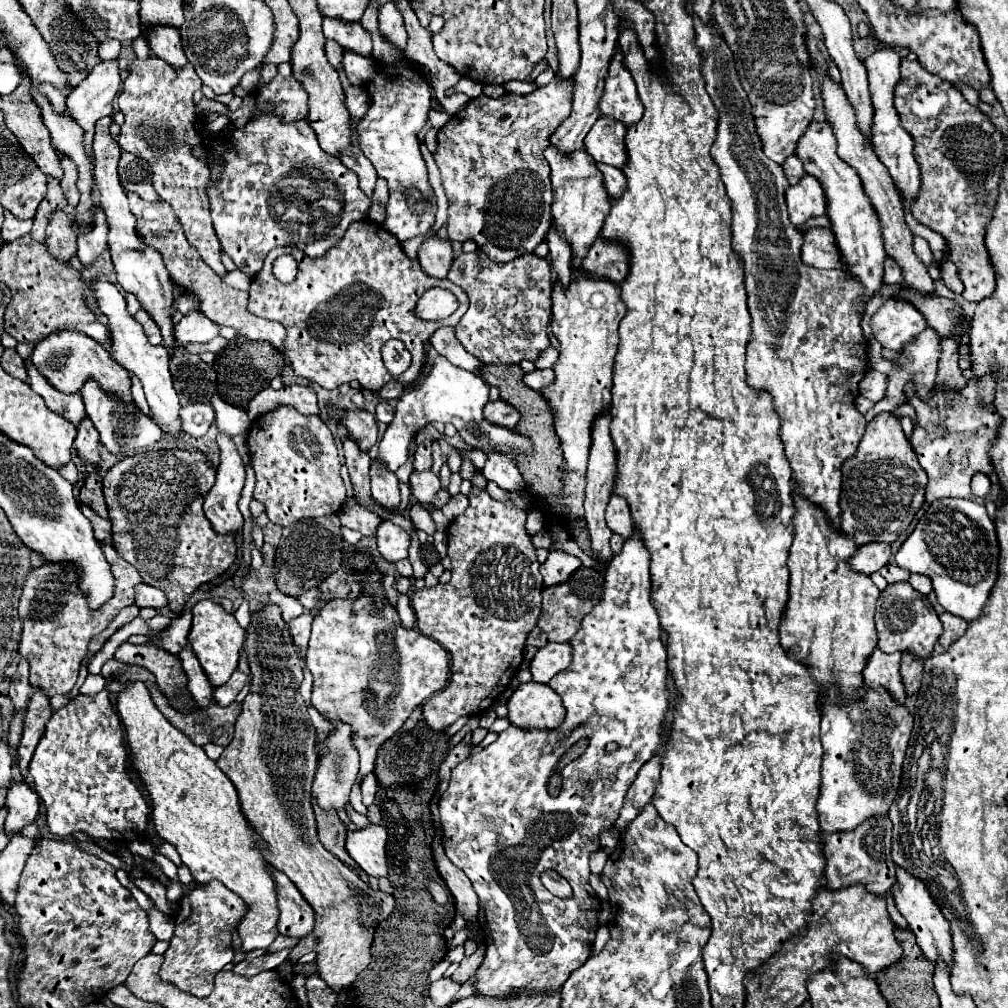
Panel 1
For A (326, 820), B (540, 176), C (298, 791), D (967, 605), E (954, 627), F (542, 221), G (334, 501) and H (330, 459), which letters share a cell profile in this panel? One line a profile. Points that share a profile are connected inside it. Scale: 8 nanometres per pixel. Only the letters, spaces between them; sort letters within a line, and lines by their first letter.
A
B F
C
D
E
G H

